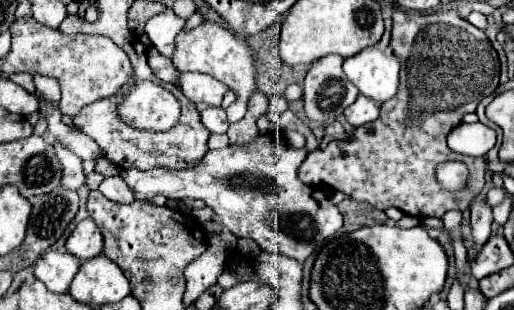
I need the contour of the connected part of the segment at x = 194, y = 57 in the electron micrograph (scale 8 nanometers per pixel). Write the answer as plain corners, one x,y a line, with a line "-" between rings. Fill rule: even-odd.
205,20
197,28
191,28
191,30
183,28
177,34
175,52
173,52
171,60
179,72
201,72
201,74
209,74
209,76
221,80
223,84
227,84
237,94
237,102
226,108
229,122
239,122
245,116
247,98
255,90
253,48
249,46
249,42
245,38
233,34
233,30
223,28
217,22

